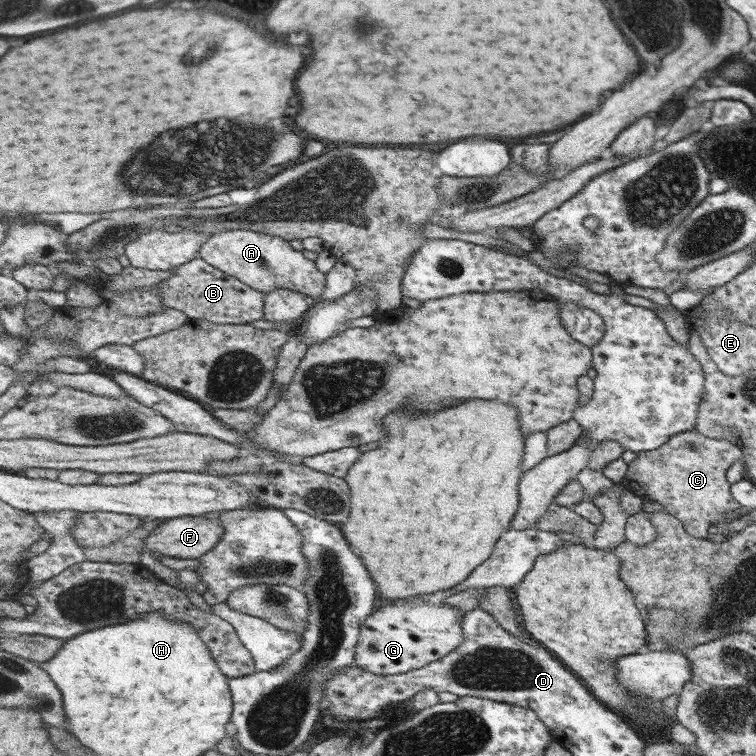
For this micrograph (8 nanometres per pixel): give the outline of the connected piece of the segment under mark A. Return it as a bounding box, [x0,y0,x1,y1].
[199,230,326,301]

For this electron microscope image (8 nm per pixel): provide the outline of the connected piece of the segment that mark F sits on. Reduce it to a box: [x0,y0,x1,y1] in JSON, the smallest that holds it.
[146,516,225,560]

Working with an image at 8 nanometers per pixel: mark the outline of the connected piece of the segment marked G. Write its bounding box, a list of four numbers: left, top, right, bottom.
[356,600,463,675]

